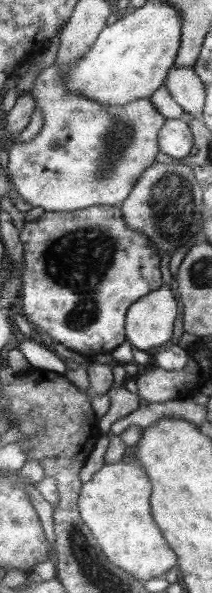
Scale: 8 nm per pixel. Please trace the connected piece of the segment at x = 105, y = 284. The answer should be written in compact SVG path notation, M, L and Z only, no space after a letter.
M97 205L72 211L45 211L41 216L35 217L34 219L27 219L27 221L24 222L24 226L20 231L20 241L24 248L21 274L21 280L23 281L21 298L23 298L24 318L26 318L35 329L40 329L49 335L55 343L61 343L63 346L67 346L69 350L81 354L81 356L95 357L98 354L109 354L120 344L123 344L126 340L125 320L129 306L131 306L133 302L137 302L139 298L144 297L145 294L157 290L157 288L162 285L160 272L160 265L162 263L160 261L161 256L157 254L157 248L155 248L153 242L151 242L145 234L129 229L119 206Z

